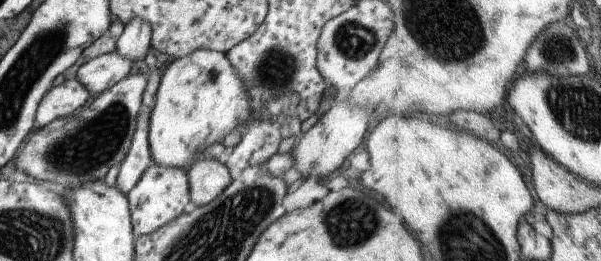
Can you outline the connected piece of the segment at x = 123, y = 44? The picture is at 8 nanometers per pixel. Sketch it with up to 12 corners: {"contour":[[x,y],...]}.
{"contour":[[144,18],[130,20],[116,52],[135,65],[146,58],[152,27]]}

